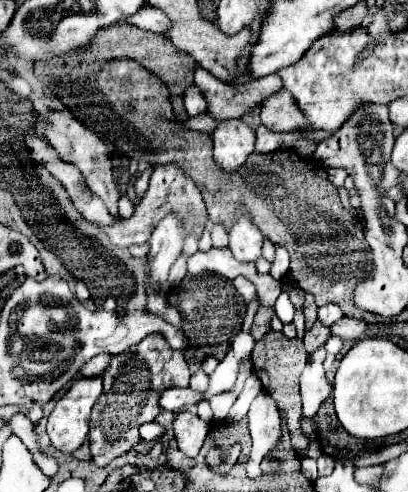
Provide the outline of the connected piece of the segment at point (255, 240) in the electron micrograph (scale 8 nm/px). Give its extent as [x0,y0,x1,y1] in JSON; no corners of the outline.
[229,207,263,263]

